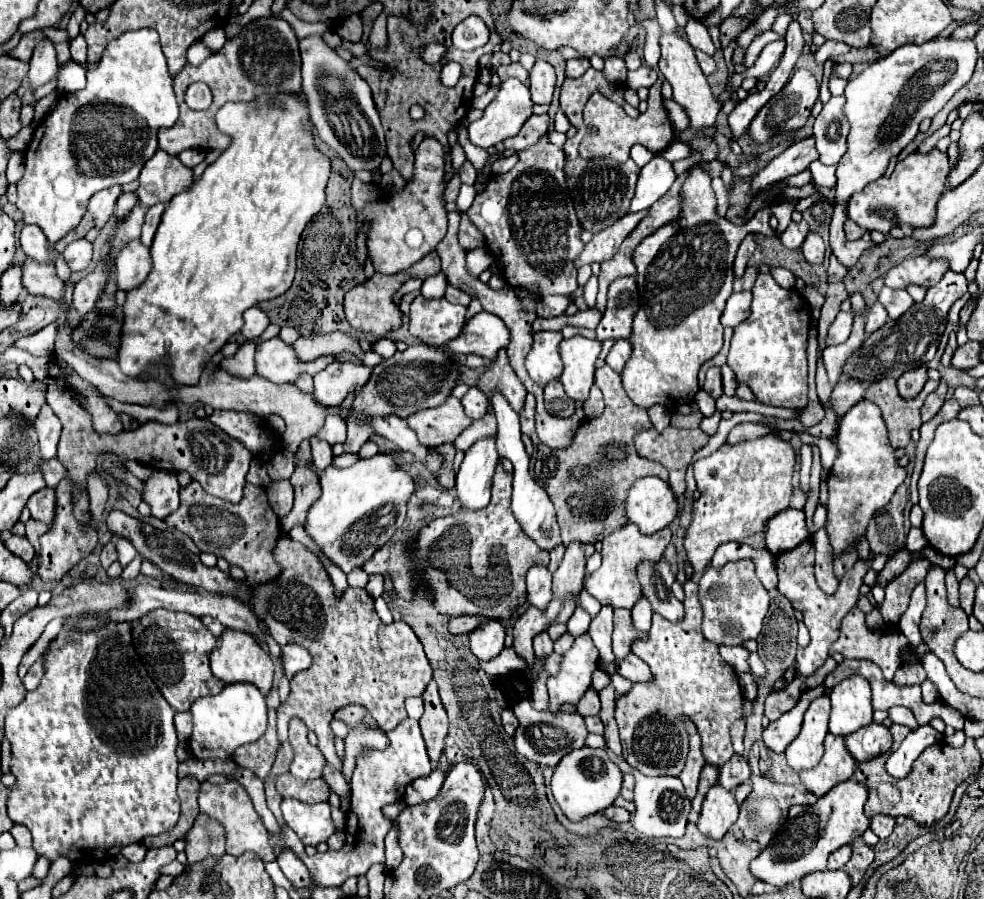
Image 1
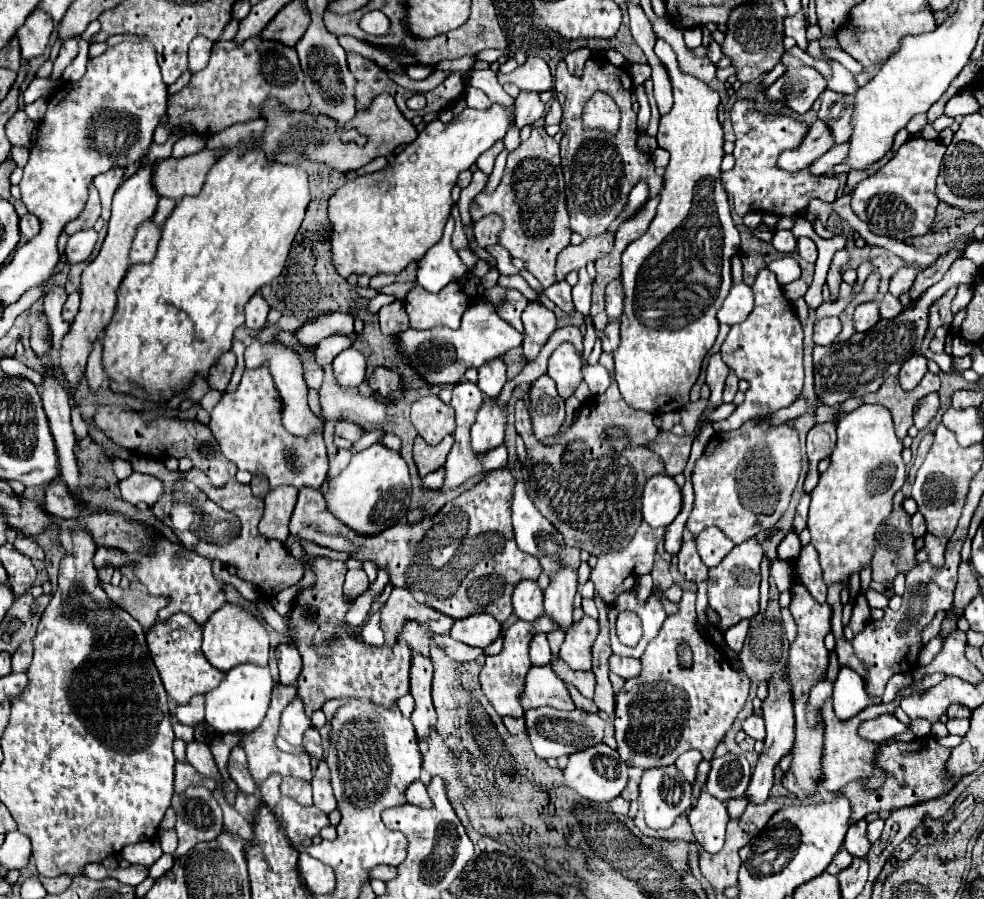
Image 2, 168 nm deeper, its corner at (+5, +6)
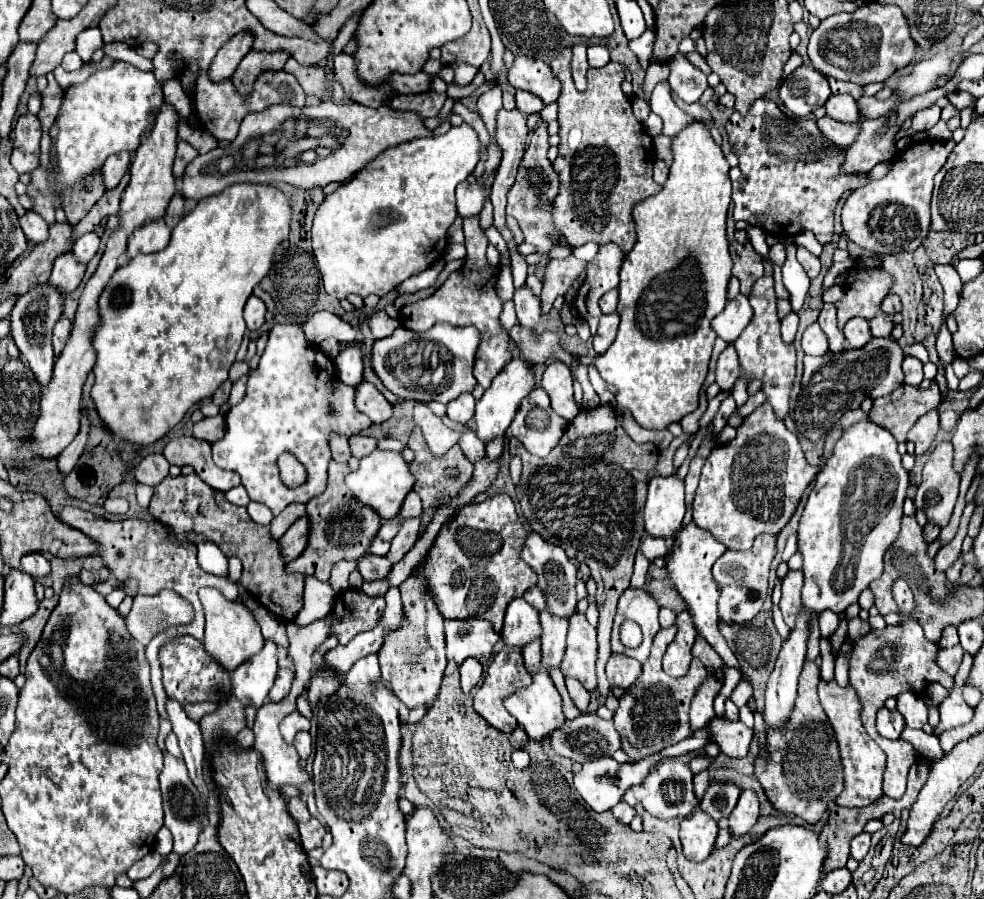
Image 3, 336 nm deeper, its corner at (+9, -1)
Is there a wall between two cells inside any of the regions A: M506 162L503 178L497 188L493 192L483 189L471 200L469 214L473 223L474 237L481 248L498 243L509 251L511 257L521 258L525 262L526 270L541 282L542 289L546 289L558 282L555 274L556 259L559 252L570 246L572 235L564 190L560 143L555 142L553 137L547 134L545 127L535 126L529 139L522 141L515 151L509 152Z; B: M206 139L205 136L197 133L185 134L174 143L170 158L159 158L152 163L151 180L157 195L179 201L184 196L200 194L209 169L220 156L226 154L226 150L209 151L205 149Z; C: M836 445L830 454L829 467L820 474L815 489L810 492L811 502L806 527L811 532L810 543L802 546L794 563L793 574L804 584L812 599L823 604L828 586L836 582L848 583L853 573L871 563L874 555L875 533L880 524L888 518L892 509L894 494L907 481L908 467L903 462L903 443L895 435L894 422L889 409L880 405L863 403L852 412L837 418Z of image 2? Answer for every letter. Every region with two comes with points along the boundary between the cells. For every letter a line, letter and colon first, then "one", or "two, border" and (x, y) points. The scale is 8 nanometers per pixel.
A: two, border (473, 223), (482, 216), (495, 214), (501, 220), (501, 228), (497, 238), (498, 242)
B: two, border (204, 149), (183, 157), (171, 157)
C: two, border (810, 542), (818, 554), (822, 579), (828, 585)

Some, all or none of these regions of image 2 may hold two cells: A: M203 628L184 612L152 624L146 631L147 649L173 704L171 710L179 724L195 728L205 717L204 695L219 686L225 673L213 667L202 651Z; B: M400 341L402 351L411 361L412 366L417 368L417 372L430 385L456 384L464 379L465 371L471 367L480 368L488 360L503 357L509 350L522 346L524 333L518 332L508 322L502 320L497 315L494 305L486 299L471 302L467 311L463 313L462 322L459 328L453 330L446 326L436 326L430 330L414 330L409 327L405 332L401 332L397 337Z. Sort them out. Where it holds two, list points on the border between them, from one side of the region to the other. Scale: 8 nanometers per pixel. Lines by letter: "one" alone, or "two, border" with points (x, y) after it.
A: two, border (203, 695), (195, 695), (186, 704), (173, 705)
B: one

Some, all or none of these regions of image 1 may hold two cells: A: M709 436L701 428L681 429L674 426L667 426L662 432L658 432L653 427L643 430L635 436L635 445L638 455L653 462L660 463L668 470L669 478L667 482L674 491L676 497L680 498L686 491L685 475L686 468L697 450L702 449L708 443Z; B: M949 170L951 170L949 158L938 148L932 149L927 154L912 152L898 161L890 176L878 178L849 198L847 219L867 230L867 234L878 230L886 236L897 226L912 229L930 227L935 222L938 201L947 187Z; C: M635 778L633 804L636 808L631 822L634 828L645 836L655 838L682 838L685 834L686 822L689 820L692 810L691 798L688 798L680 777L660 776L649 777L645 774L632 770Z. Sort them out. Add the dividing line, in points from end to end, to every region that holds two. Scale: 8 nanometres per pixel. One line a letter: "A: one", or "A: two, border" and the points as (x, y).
A: one
B: one
C: one

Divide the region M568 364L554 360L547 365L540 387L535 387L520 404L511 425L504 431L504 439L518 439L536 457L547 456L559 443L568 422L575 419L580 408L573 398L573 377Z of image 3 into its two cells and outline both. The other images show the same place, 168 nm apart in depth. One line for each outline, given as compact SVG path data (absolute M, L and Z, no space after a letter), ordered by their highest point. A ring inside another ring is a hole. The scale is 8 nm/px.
M554 360L542 375L541 388L549 394L552 411L568 422L575 419L580 408L573 398L573 377L568 364Z
M535 387L520 404L504 439L518 439L536 457L547 456L559 443L568 421L552 411L549 394Z

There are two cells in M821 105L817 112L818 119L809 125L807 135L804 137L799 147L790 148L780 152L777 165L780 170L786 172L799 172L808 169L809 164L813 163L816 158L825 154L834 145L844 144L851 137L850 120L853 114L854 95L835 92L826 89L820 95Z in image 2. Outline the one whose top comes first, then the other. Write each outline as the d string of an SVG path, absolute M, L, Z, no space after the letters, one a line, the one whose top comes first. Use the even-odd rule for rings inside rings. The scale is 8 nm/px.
M826 89L820 95L819 120L829 127L834 145L844 144L851 137L850 120L853 114L854 95Z
M822 120L809 125L807 135L799 147L780 152L777 165L786 172L799 172L808 169L809 164L834 147L829 127Z

